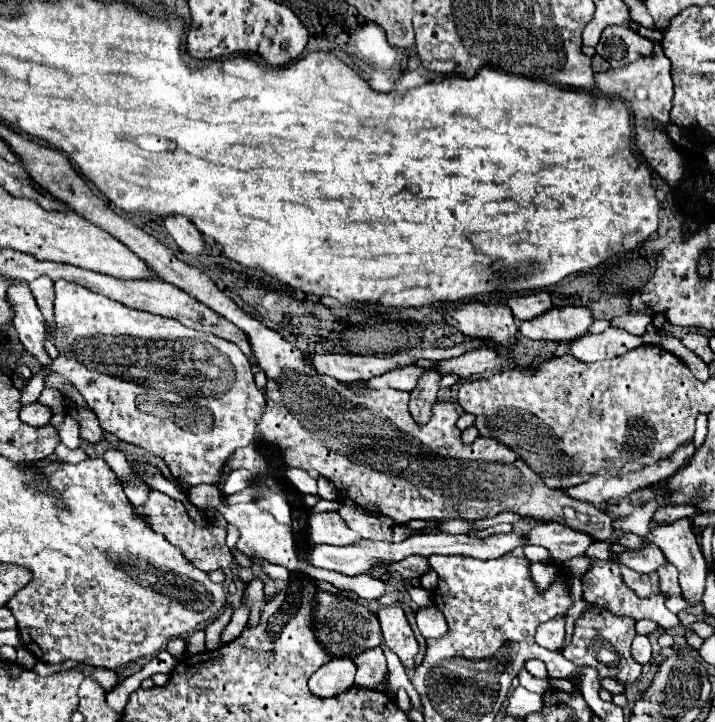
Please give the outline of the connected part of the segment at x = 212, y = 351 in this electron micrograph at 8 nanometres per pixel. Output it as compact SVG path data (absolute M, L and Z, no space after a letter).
M67 280L55 282L53 316L53 342L59 348L59 358L47 370L67 378L83 394L105 432L163 458L183 488L217 484L225 460L237 448L255 440L255 426L265 410L265 396L255 386L249 358L233 342L195 332L171 318L131 310Z

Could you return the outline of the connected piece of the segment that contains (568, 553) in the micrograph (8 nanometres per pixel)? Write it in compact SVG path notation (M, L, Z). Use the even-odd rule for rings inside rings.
M559 522L537 524L527 534L527 544L545 546L551 552L551 558L559 562L585 556L589 544L593 542L595 538L587 536L587 532L575 532L575 528L567 528L567 524L559 524Z

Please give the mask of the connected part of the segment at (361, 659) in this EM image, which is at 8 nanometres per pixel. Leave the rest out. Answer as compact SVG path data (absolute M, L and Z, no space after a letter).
M369 648L353 656L353 662L357 666L357 676L355 676L357 686L373 688L377 682L383 682L383 676L387 672L387 662L381 648Z

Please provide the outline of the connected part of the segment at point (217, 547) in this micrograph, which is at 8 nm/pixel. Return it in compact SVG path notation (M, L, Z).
M151 490L149 498L141 506L133 506L133 508L137 510L137 516L143 518L149 524L149 528L153 528L155 532L163 534L173 546L181 548L183 556L193 566L197 566L199 570L211 572L211 570L233 568L233 556L231 556L231 552L229 552L227 544L225 544L225 528L223 526L215 526L213 522L207 522L205 526L195 524L189 518L187 508L185 508L185 504L181 500L175 500L175 498L169 498L163 492Z

